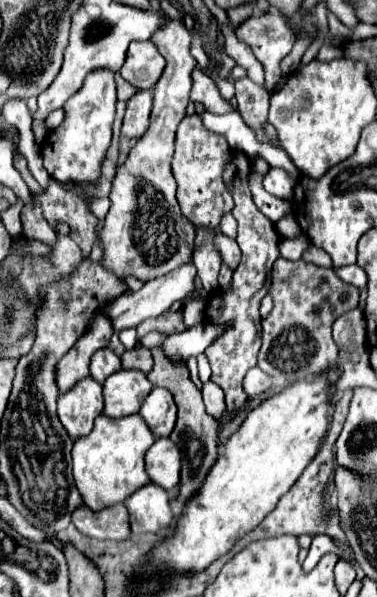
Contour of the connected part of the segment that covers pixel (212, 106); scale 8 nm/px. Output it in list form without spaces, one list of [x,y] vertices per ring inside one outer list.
[[[198,68],[192,72],[192,92],[190,92],[190,100],[196,100],[200,102],[208,112],[212,114],[230,114],[230,112],[236,112],[236,108],[222,98],[216,82],[202,74]]]

